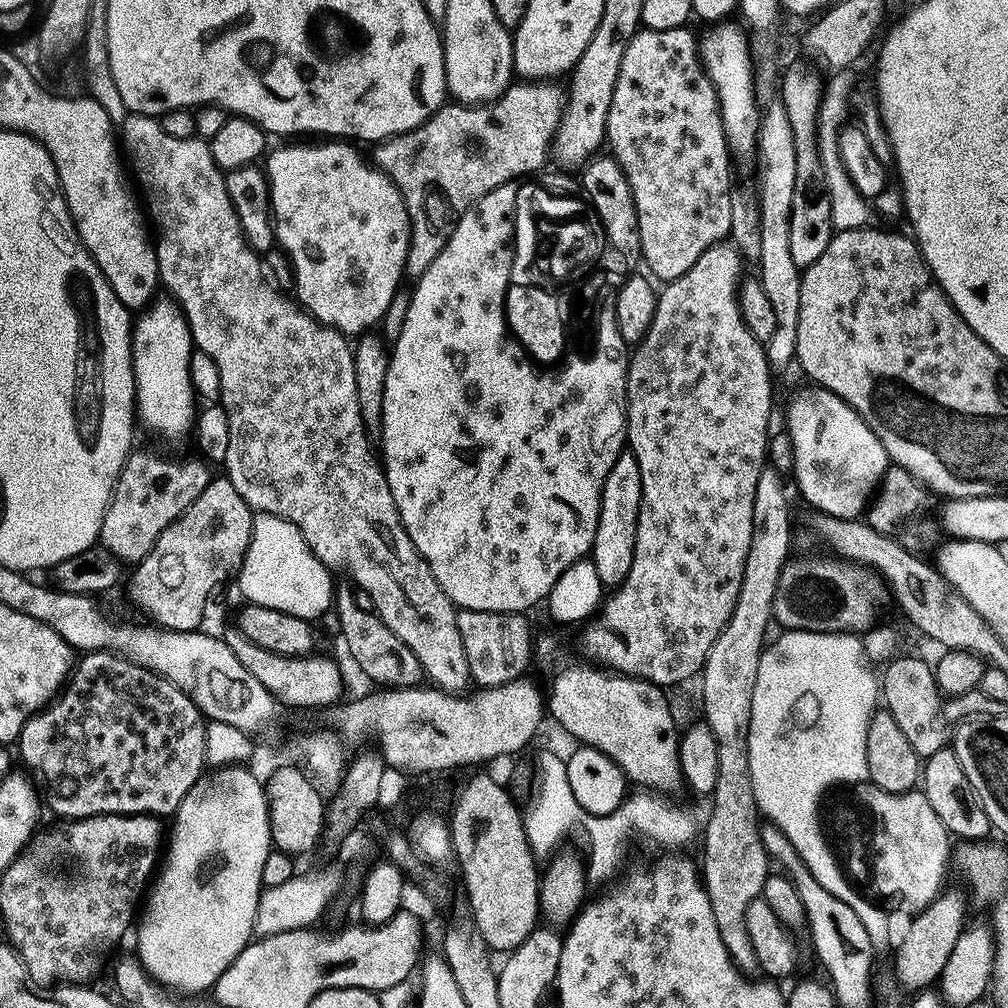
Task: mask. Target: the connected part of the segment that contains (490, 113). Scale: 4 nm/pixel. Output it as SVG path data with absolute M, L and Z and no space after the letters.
M513 82L499 98L491 104L462 104L446 102L429 120L422 122L414 130L381 140L370 152L371 163L381 172L387 172L394 186L402 194L408 211L408 221L412 224L412 243L406 250L405 273L418 278L430 270L434 258L442 254L442 246L450 238L454 226L490 190L511 180L527 177L541 171L544 163L549 163L552 139L556 137L556 127L564 113L566 92L556 82Z

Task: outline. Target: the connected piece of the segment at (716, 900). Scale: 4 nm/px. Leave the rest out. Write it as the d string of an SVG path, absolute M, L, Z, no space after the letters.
M765 466L758 474L758 490L754 490L754 530L750 534L750 554L746 554L746 570L742 570L742 590L738 590L738 602L726 626L718 634L714 646L710 646L702 675L699 677L699 680L701 679L700 700L704 703L702 720L714 734L714 742L718 742L718 782L714 782L714 790L710 797L712 813L708 816L708 825L702 828L702 836L704 832L702 879L710 898L710 906L714 910L714 922L718 922L718 934L722 934L722 942L736 967L749 978L755 977L760 972L760 963L758 956L754 954L750 934L746 934L744 915L750 902L761 899L763 884L770 873L768 852L762 846L760 837L762 824L758 819L756 799L750 782L750 754L748 753L750 706L754 698L754 682L760 665L760 653L766 647L764 635L767 634L768 624L770 625L772 620L772 602L778 578L781 569L790 559L788 551L792 548L792 516L788 513L788 496L784 493L784 482L786 482L785 477L771 466Z

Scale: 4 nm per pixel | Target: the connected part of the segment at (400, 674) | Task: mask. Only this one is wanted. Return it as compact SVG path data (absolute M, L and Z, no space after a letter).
M342 580L335 585L334 613L349 656L368 679L379 682L379 687L415 687L424 675L413 651L382 622L380 616L372 611L360 610L354 593L349 581Z

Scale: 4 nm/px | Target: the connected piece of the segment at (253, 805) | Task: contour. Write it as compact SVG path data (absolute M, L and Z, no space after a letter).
M224 766L213 771L216 772L213 776L205 775L190 786L190 794L182 798L182 806L178 806L171 821L172 845L166 848L168 865L159 869L135 929L134 952L140 965L158 984L182 994L207 993L254 936L252 927L262 891L262 868L274 849L265 785L246 769Z

